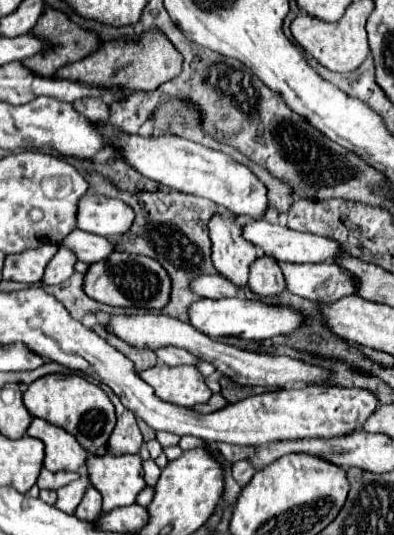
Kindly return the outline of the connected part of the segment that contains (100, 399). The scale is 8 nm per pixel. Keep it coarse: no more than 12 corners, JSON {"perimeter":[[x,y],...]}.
{"perimeter":[[45,375],[23,393],[33,417],[105,447],[115,409],[81,375]]}

